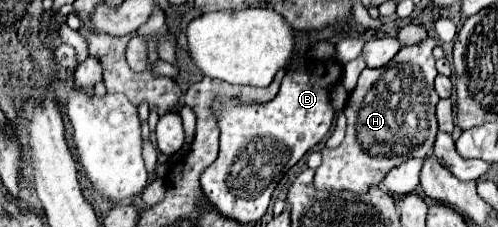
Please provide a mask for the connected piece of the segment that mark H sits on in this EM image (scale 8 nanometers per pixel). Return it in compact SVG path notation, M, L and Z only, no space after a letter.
M427 37L423 43L401 49L389 65L381 69L363 69L357 81L357 87L347 99L347 105L343 109L347 117L347 135L343 143L335 149L323 149L323 163L315 171L315 189L321 191L351 191L351 193L367 193L369 187L379 185L385 175L401 165L403 161L411 157L425 157L435 141L437 135L437 119L435 119L435 105L439 101L433 79L437 75L435 69L435 57L431 57L431 51L435 47L435 39Z

